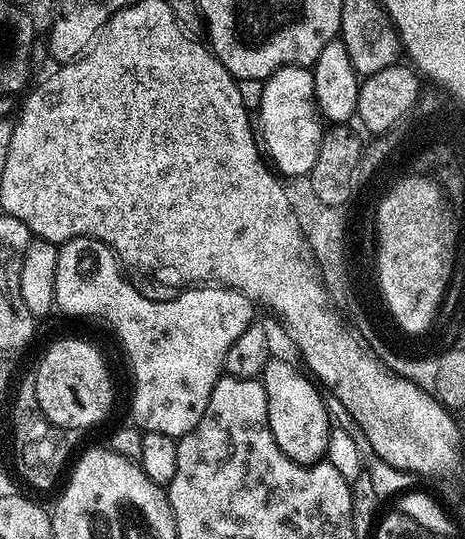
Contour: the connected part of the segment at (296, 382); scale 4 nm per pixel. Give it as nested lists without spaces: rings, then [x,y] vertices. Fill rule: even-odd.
[[[277,358],[271,361],[271,395],[267,398],[269,428],[281,452],[303,466],[311,466],[326,455],[333,429],[332,415],[327,415],[327,406],[318,390],[312,379],[296,363]]]

